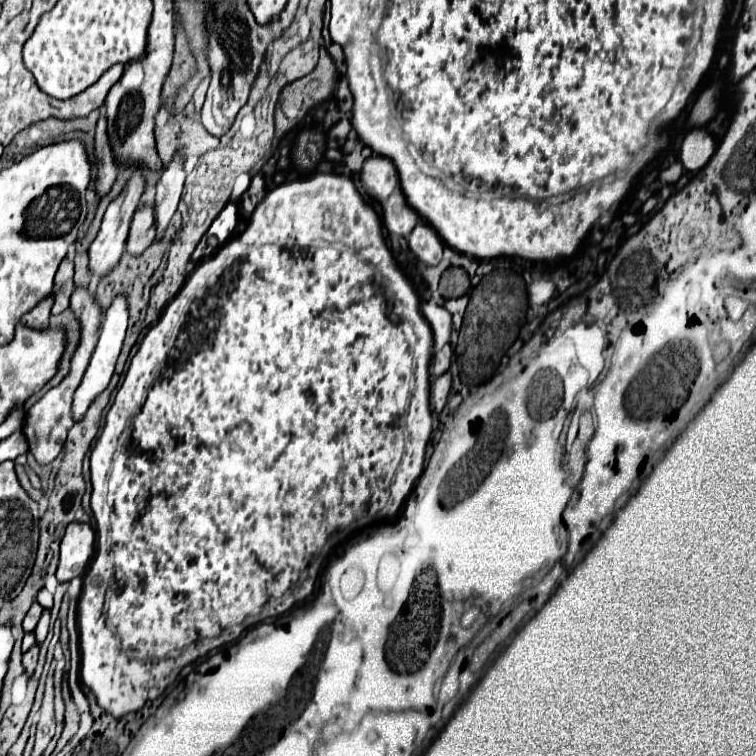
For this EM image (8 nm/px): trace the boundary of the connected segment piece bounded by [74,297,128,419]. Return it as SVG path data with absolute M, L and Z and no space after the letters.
M116 297L114 303L110 305L110 309L106 311L106 317L102 321L102 329L100 329L100 339L96 343L96 349L92 353L90 365L88 365L88 369L84 373L84 379L82 379L80 387L76 389L76 395L74 395L74 419L82 419L82 415L88 409L88 405L92 403L92 399L96 395L100 395L108 387L110 377L114 373L116 359L120 355L120 349L122 349L122 341L124 341L124 335L126 335L126 327L128 327L128 305L126 305L124 297Z

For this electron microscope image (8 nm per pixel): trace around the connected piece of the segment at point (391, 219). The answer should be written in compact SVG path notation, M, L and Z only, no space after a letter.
M400 187L384 201L382 205L384 213L384 225L390 231L390 235L408 237L412 233L412 227L420 223L420 215L416 215L410 207L404 203L404 195L400 195Z

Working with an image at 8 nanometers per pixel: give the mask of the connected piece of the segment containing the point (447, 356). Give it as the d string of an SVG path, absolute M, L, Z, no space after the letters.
M448 343L448 345L444 345L440 351L436 351L434 353L434 359L432 359L432 375L434 377L438 377L438 375L442 375L442 373L446 373L448 371L448 367L450 367L450 361L452 361L452 345Z

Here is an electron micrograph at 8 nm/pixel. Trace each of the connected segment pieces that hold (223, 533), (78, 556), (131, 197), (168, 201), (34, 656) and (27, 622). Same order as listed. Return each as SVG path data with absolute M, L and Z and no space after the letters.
M314 173L314 175L308 175L308 177L302 177L302 179L278 185L276 189L272 189L256 205L256 209L252 211L252 215L250 215L250 219L246 223L246 229L242 233L236 233L234 237L230 237L214 255L210 255L204 263L200 263L202 267L196 267L192 271L192 275L186 279L186 283L180 289L180 293L164 307L162 317L158 317L158 321L148 329L148 333L144 335L144 339L140 343L138 353L132 357L130 367L128 367L126 377L124 377L124 383L122 383L122 387L120 387L120 391L118 391L118 395L114 399L112 409L106 415L106 423L104 423L104 429L102 429L102 435L96 439L96 443L94 443L94 447L90 451L90 481L92 481L92 499L90 499L90 505L92 505L92 513L94 513L94 519L96 519L96 555L94 555L94 559L90 563L90 569L84 575L82 593L80 593L80 599L78 599L78 613L76 613L76 627L79 630L80 651L82 651L82 665L80 665L82 683L84 683L84 687L88 687L94 693L98 707L104 713L112 715L114 719L120 719L120 717L124 717L128 713L136 713L148 701L154 701L156 697L160 697L164 693L164 689L178 677L178 673L182 671L184 665L196 661L198 657L208 655L212 649L218 649L218 647L222 647L226 643L236 641L244 633L244 627L246 630L250 623L258 623L262 619L277 617L280 613L285 613L295 605L305 601L314 591L314 586L323 569L324 561L327 562L327 558L338 544L338 534L340 542L342 536L340 529L348 527L356 519L368 517L368 515L378 515L378 517L397 515L403 507L401 505L406 501L408 493L412 491L414 483L421 476L424 470L426 445L428 445L430 435L432 435L432 410L430 409L430 403L428 403L428 391L430 391L431 387L431 375L428 373L428 367L430 367L430 357L432 357L432 347L430 347L432 331L430 331L428 323L424 321L424 316L420 310L420 297L417 291L408 277L400 271L400 267L396 265L396 261L394 261L394 257L390 253L390 248L386 244L386 241L384 241L384 235L378 229L382 231L382 221L380 221L378 213L374 211L374 207L370 203L364 201L364 197L358 193L354 181L348 175Z
M70 523L60 543L60 563L56 577L66 583L84 573L94 553L94 529L88 523Z
M136 171L126 189L108 205L106 213L104 213L104 221L102 221L102 227L98 231L98 237L94 239L90 251L88 251L88 257L90 257L90 273L96 275L96 277L104 277L108 275L108 271L112 271L116 267L116 263L120 263L120 255L124 253L124 243L126 243L126 237L128 237L128 227L130 227L130 221L132 221L132 215L138 207L138 201L140 201L140 195L144 191L144 175L140 171Z
M176 155L174 161L164 169L156 193L158 193L158 201L154 199L154 207L156 207L156 239L160 239L160 235L164 235L172 215L176 213L178 201L182 197L182 187L184 187L184 179L186 173L182 169L182 159Z
M34 643L26 653L24 653L24 659L22 659L22 663L24 663L24 669L26 669L26 673L28 675L32 675L32 671L36 669L36 661L38 661L38 651L40 651L40 645L38 643Z
M32 603L30 611L28 611L26 619L24 619L24 629L26 629L26 631L32 631L32 629L36 627L36 623L38 623L38 619L40 619L40 613L42 613L42 607L40 607L38 603Z

